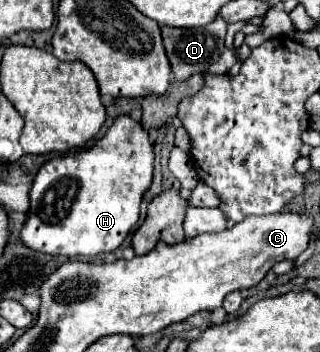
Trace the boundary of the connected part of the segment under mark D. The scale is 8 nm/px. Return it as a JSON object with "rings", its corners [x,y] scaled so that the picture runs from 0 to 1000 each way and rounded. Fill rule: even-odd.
{"rings":[[[672,51],[653,74],[609,80],[609,85],[578,85],[578,80],[528,80],[503,74],[503,102],[509,102],[509,131],[522,148],[522,165],[534,176],[534,205],[553,227],[584,227],[609,205],[647,205],[647,193],[678,176],[703,136],[703,97],[709,97],[709,68],[691,51]]]}

